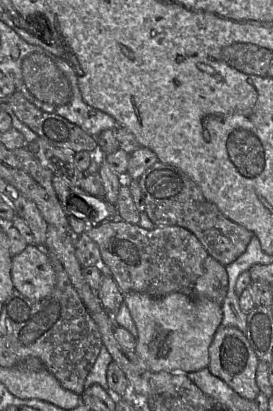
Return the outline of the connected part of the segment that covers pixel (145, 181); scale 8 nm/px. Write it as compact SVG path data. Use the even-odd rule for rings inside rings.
M156 162L138 179L143 194L145 213L158 226L180 226L192 232L205 250L223 266L240 257L253 233L227 218L219 208L208 201L200 187L178 167Z

